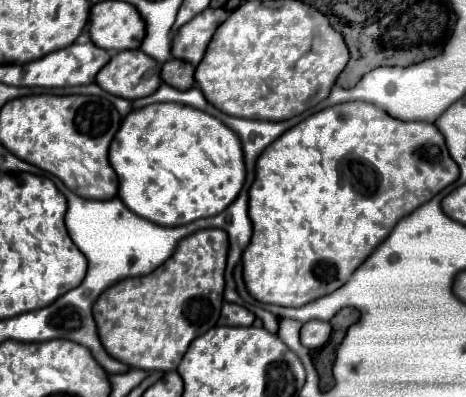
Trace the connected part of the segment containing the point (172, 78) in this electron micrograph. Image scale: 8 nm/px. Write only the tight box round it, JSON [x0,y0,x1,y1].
[162,58,194,90]

